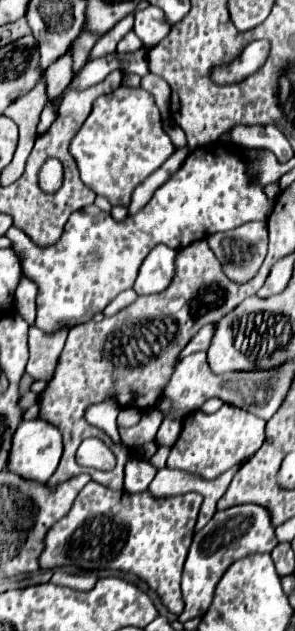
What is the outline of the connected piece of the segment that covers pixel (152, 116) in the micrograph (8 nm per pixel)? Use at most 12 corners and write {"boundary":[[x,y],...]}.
{"boundary":[[120,86],[70,144],[88,188],[128,206],[170,158],[154,96]]}

